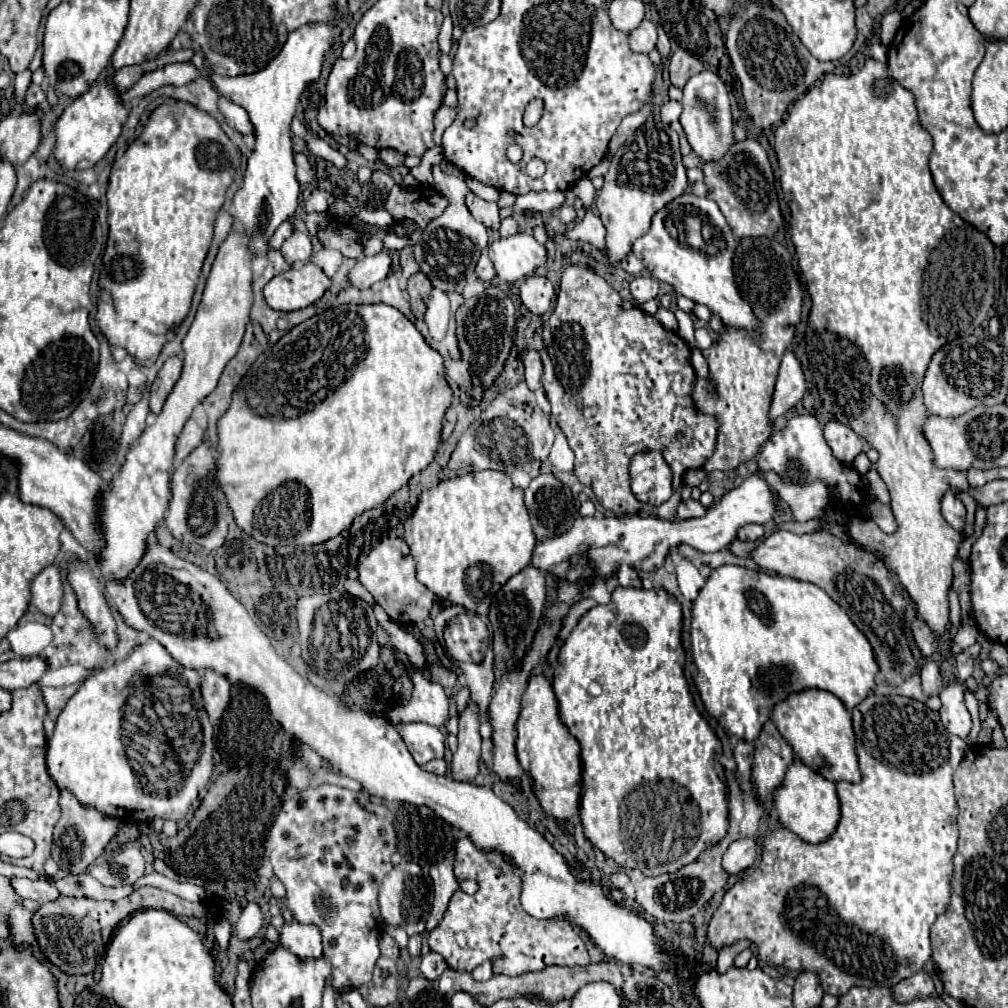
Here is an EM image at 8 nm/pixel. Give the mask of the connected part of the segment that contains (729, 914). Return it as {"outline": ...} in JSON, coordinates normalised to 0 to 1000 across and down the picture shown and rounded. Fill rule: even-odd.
{"outline":[[[862,688],[852,700],[846,702],[844,710],[846,710],[846,724],[848,724],[848,732],[850,732],[848,742],[850,742],[852,762],[854,762],[854,776],[850,776],[850,778],[830,776],[834,812],[832,812],[828,825],[818,835],[813,835],[813,837],[797,835],[795,831],[791,831],[791,827],[787,827],[781,821],[771,821],[771,823],[763,825],[757,831],[753,859],[749,863],[745,863],[737,873],[733,873],[731,877],[727,877],[719,885],[713,901],[709,903],[709,907],[701,919],[701,935],[709,942],[727,938],[733,933],[743,933],[751,938],[753,950],[757,954],[767,954],[771,958],[777,958],[777,960],[789,962],[789,964],[799,964],[799,962],[809,964],[814,972],[814,980],[826,988],[840,986],[844,978],[860,978],[860,980],[878,978],[878,980],[884,980],[884,978],[892,976],[894,972],[902,970],[904,966],[912,964],[916,960],[916,956],[924,950],[922,923],[924,923],[928,911],[939,901],[941,881],[943,881],[941,879],[943,851],[945,851],[947,839],[949,839],[949,819],[947,819],[949,800],[947,800],[945,768],[953,756],[957,744],[959,744],[957,734],[953,734],[951,730],[945,730],[938,724],[930,706],[920,702],[916,696],[910,696],[910,694],[904,694],[898,690]]]}

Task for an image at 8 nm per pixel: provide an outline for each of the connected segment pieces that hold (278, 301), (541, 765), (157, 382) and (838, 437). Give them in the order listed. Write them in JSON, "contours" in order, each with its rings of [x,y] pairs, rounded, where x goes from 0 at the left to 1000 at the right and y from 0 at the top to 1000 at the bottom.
{"contours":[[[[299,260],[289,268],[275,272],[263,284],[263,298],[273,308],[289,310],[314,300],[326,284],[328,276],[324,276],[314,262]]],[[[539,669],[527,671],[521,688],[517,690],[517,706],[513,712],[513,754],[527,772],[529,788],[533,790],[541,810],[561,815],[574,806],[576,792],[576,746],[574,736],[555,714],[553,694],[547,679]]],[[[172,353],[158,367],[156,375],[150,381],[150,395],[148,395],[148,405],[150,405],[152,411],[158,411],[158,407],[162,405],[162,399],[164,399],[166,391],[172,387],[174,379],[178,377],[180,365],[182,365],[182,359],[176,353]]],[[[830,417],[820,419],[818,425],[816,425],[816,429],[818,429],[818,437],[820,437],[820,440],[824,442],[828,454],[830,454],[832,458],[836,458],[836,460],[844,460],[846,454],[848,454],[848,452],[854,448],[854,444],[856,444],[854,438],[848,438],[848,433],[850,433],[850,431],[848,431],[842,423],[838,423],[838,421],[830,419]]]]}

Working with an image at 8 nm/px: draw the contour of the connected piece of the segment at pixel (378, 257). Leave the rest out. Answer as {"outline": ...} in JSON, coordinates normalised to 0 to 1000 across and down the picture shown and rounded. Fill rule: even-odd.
{"outline":[[[382,250],[356,256],[354,262],[350,264],[350,268],[346,270],[346,280],[352,286],[362,288],[362,286],[370,284],[372,280],[380,278],[386,272],[386,266],[388,266],[388,256]]]}

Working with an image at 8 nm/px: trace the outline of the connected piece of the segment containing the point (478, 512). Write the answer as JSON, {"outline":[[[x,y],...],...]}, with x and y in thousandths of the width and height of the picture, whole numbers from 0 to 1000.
{"outline":[[[479,466],[439,476],[428,486],[420,488],[410,512],[402,518],[402,538],[406,540],[412,554],[416,577],[420,577],[430,589],[445,595],[447,599],[457,599],[471,609],[483,609],[493,585],[507,571],[527,560],[527,548],[533,536],[525,518],[525,508],[519,500],[519,486],[509,482],[501,468]]]}

